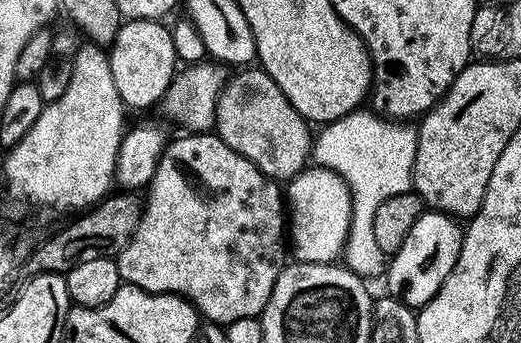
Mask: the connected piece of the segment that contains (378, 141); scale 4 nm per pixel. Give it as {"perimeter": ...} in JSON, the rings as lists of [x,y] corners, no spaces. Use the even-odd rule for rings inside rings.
{"perimeter":[[[367,109],[330,121],[322,129],[312,144],[312,160],[316,166],[338,174],[351,193],[351,226],[343,252],[344,264],[364,279],[380,276],[385,269],[385,255],[374,236],[373,218],[386,199],[412,188],[418,130],[412,124],[386,119]]]}

